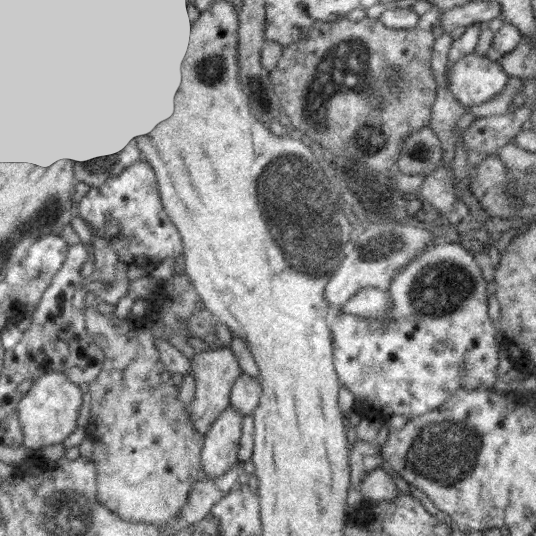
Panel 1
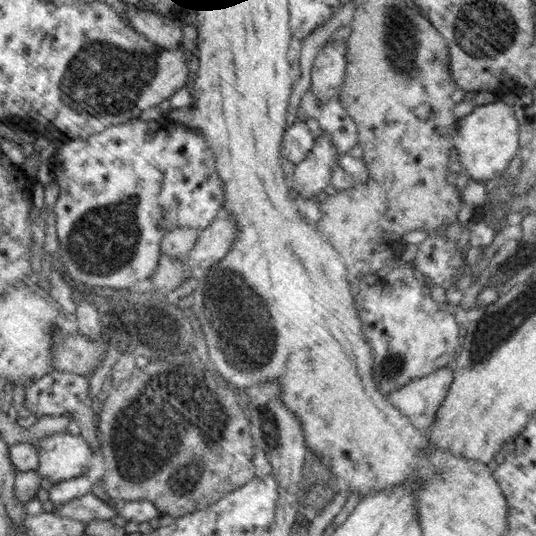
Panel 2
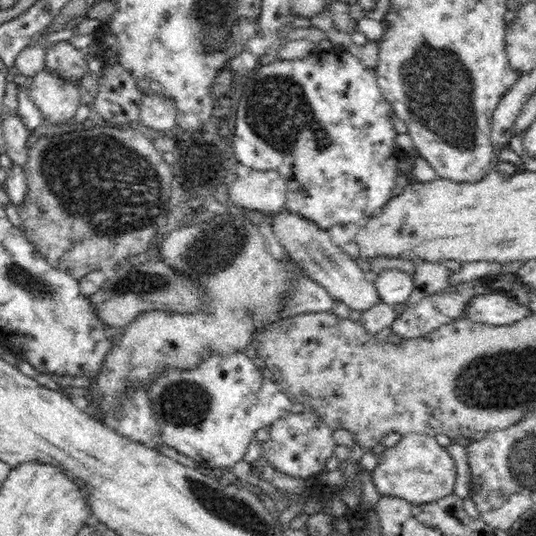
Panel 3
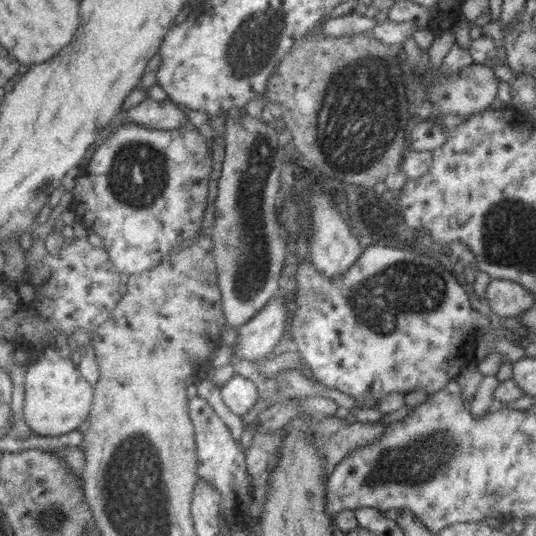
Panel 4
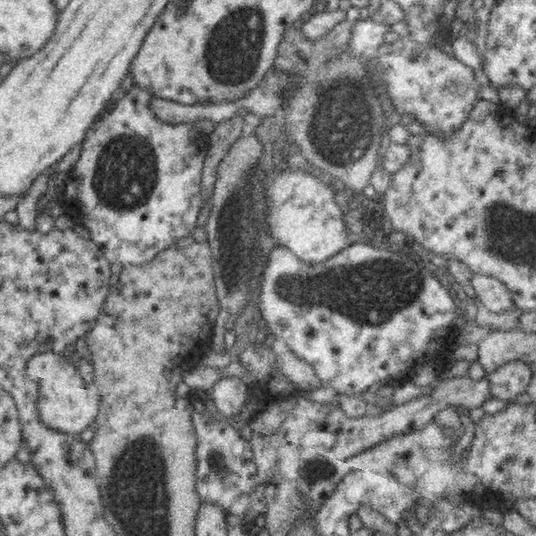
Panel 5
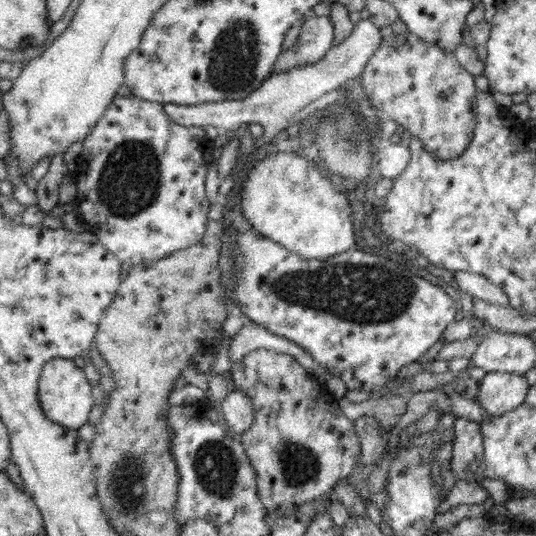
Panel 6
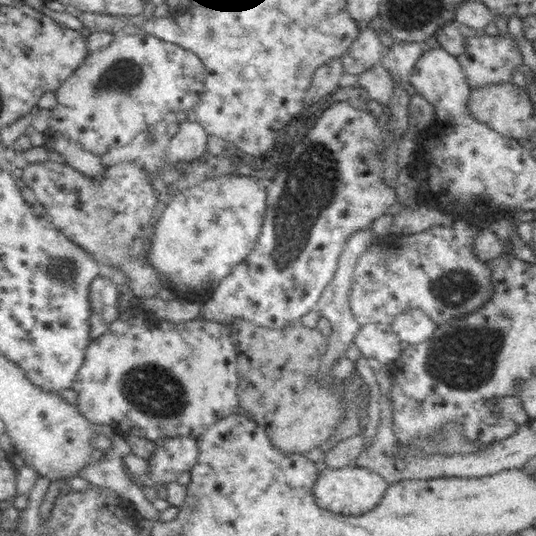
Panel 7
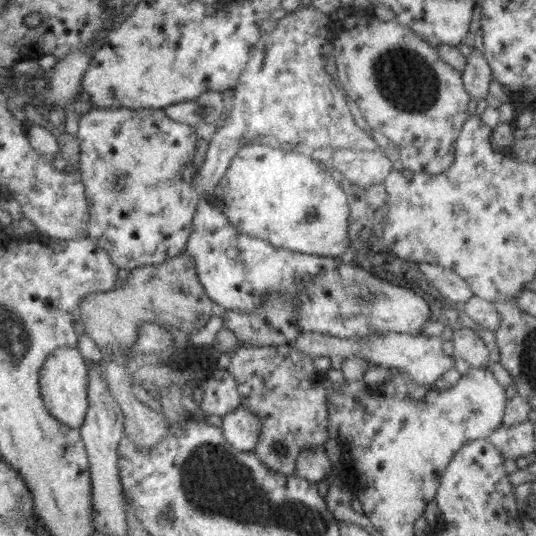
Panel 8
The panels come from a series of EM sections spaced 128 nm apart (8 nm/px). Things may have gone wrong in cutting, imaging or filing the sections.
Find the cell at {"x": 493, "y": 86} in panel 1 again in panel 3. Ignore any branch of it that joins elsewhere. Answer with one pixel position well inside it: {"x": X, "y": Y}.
{"x": 58, "y": 99}

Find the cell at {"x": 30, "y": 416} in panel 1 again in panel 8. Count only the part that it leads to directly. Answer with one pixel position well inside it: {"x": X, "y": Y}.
{"x": 64, "y": 379}

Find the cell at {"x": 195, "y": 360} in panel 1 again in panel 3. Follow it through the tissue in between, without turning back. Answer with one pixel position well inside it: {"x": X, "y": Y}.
{"x": 332, "y": 266}

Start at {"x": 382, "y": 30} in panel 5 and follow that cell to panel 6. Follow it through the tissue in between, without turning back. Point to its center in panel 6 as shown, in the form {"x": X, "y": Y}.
{"x": 306, "y": 91}

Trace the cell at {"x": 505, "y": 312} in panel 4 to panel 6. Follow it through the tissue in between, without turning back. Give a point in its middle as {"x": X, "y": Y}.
{"x": 477, "y": 286}

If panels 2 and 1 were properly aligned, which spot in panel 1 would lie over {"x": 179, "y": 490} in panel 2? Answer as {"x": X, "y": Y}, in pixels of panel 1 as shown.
{"x": 349, "y": 43}

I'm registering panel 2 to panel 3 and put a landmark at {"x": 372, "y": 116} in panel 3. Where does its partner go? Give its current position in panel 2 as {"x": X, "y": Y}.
{"x": 128, "y": 148}

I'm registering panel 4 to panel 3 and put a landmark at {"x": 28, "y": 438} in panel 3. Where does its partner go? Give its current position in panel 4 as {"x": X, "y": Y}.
{"x": 117, "y": 16}

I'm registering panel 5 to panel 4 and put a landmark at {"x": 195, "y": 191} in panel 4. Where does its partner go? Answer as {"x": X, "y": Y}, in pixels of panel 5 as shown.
{"x": 187, "y": 188}

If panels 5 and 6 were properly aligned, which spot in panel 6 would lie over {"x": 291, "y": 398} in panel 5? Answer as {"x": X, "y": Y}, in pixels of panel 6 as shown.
{"x": 299, "y": 401}

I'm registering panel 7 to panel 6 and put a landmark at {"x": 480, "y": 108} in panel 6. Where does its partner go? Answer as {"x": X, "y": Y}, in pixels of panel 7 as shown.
{"x": 152, "y": 29}

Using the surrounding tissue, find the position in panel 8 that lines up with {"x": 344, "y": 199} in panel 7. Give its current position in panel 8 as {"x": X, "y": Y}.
{"x": 350, "y": 329}

